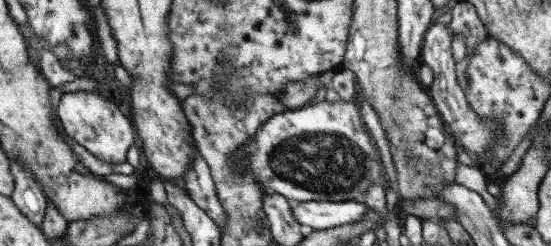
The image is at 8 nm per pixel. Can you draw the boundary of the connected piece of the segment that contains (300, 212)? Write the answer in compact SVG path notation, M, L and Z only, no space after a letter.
M360 200L303 201L292 208L292 215L304 230L327 230L360 220L368 209Z

